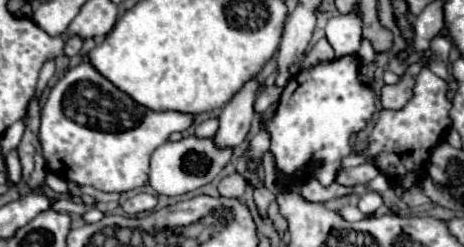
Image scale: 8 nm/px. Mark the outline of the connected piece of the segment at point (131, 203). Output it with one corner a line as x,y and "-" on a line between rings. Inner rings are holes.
142,192
142,194
136,194
136,196
128,198
128,200
122,204
122,208
124,208
126,214
134,216
134,214
140,214
140,212
148,212
148,210
152,210
152,208
156,206
156,202
158,202
156,196

